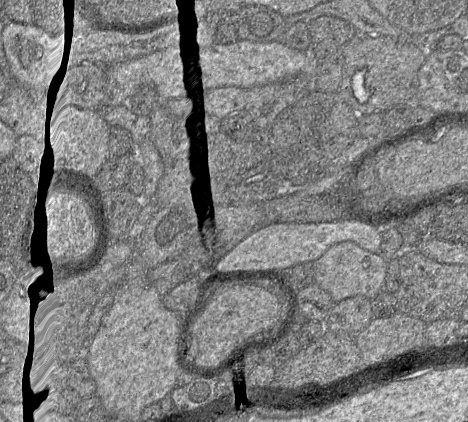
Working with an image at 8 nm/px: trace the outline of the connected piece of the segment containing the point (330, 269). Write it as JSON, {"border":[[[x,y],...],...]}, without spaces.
{"border":[[[345,241],[332,245],[313,262],[314,283],[326,291],[335,303],[354,296],[375,298],[383,289],[388,260],[380,253],[371,253],[357,244]]]}

